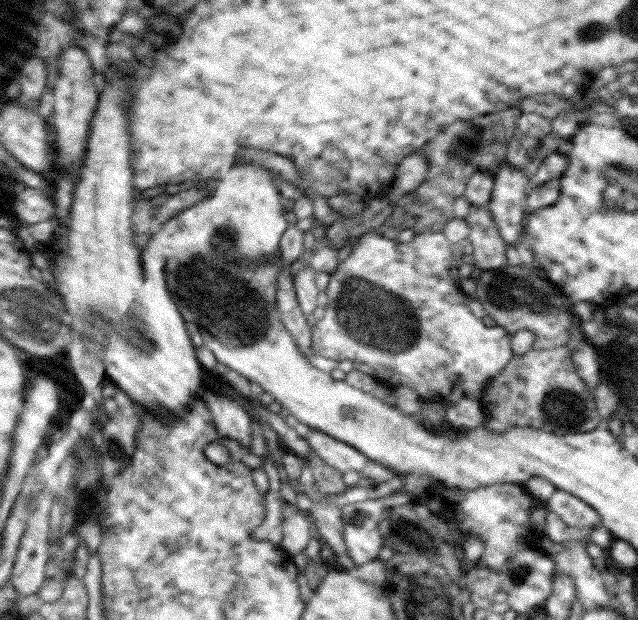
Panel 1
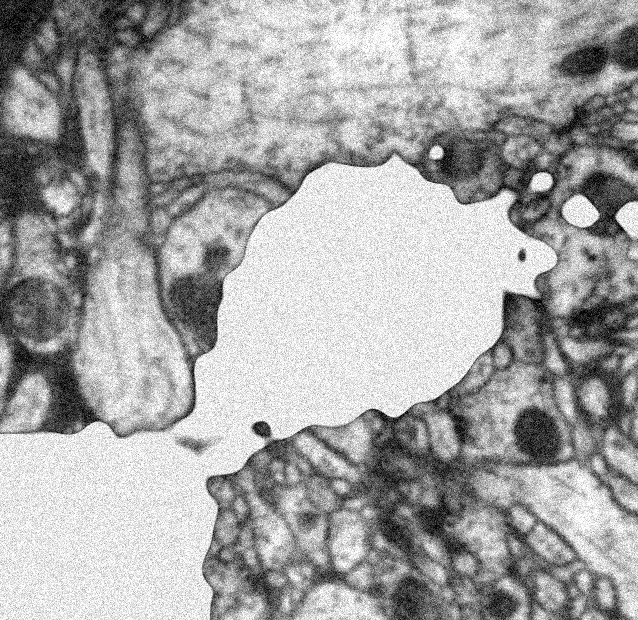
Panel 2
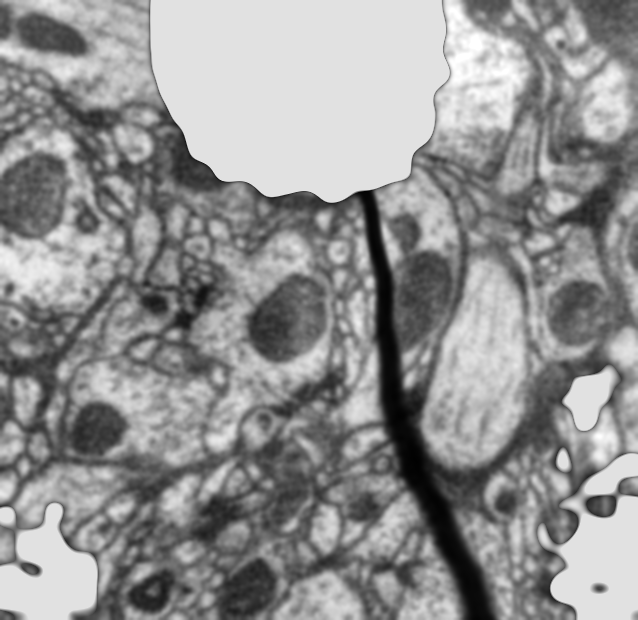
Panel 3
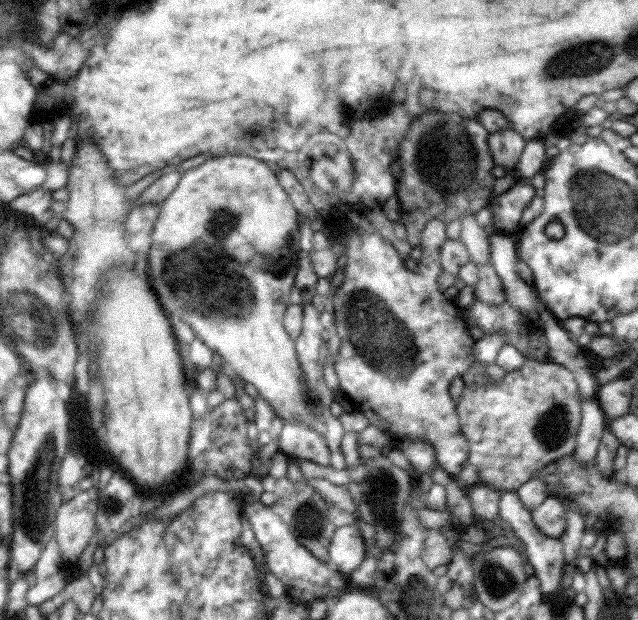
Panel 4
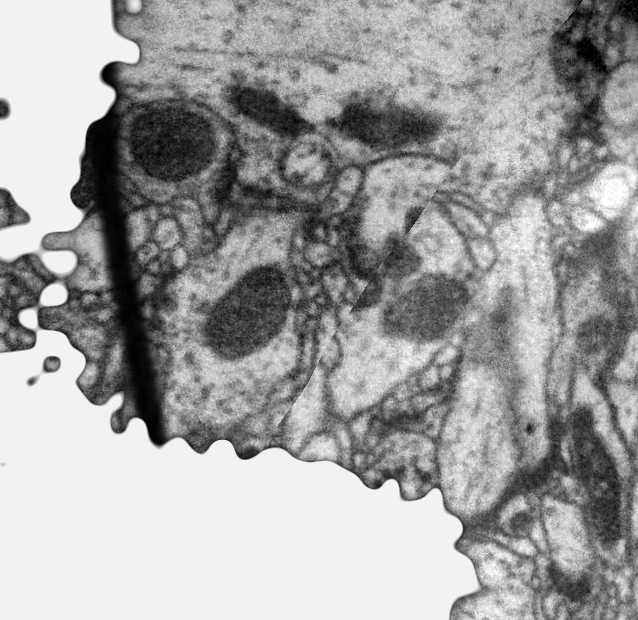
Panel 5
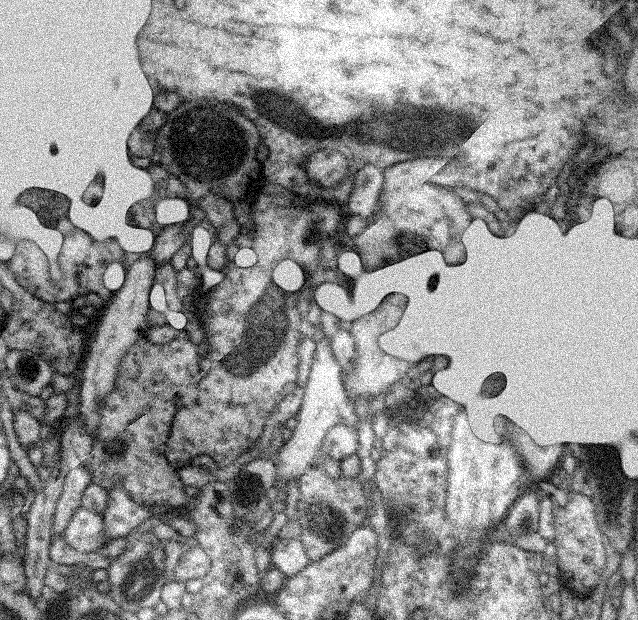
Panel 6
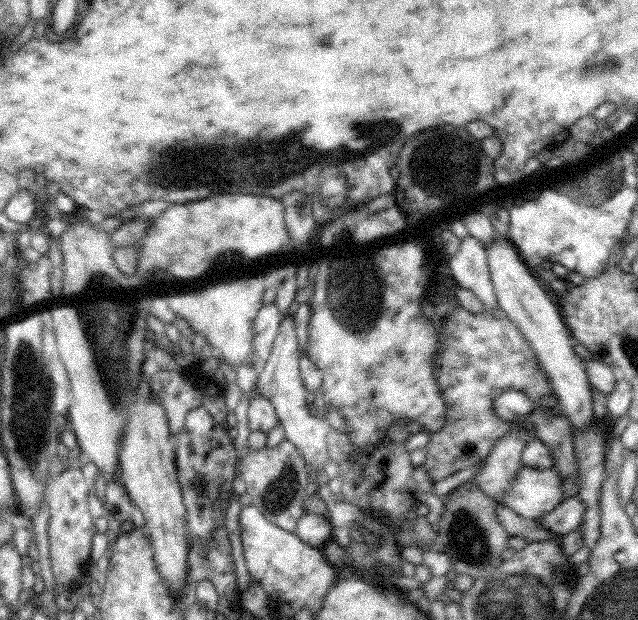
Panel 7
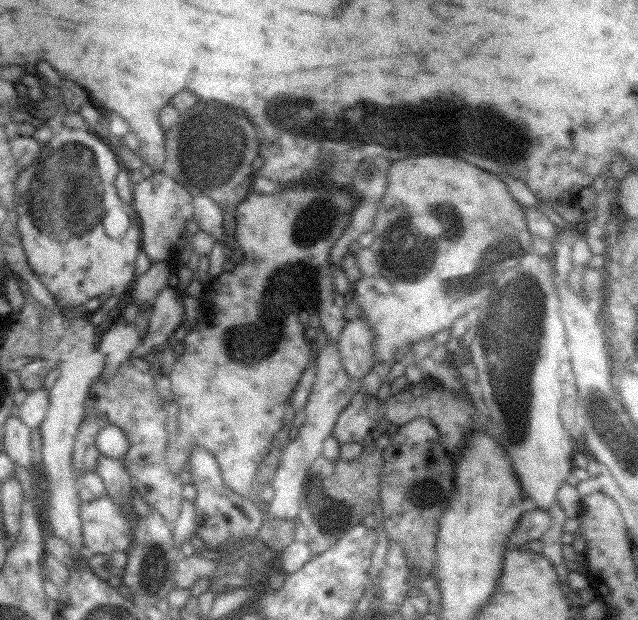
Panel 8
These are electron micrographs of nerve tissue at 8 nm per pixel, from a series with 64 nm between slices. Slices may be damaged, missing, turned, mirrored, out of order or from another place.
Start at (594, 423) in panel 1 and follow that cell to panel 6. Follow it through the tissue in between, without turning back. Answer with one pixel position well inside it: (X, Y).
(158, 384)

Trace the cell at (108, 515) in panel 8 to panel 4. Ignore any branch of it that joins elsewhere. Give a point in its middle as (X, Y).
(549, 517)

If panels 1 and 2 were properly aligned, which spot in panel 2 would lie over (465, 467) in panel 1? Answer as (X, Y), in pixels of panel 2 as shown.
(451, 488)

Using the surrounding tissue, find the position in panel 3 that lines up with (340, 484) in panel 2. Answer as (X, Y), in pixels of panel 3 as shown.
(331, 477)

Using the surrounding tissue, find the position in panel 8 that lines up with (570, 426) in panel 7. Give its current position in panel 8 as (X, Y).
(64, 464)

